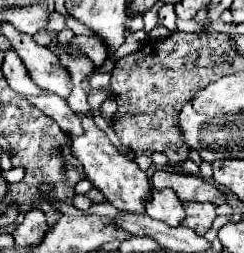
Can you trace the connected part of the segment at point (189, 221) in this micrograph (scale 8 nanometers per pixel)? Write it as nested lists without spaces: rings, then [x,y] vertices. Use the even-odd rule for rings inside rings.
[[[184,203],[186,209],[186,219],[182,221],[184,227],[194,229],[198,235],[204,235],[214,219],[216,219],[216,207],[212,203]]]

